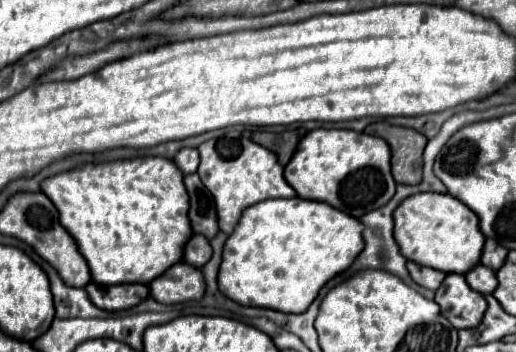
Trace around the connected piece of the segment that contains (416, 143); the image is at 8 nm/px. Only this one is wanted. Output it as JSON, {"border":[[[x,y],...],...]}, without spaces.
{"border":[[[386,121],[374,123],[372,131],[390,145],[392,175],[396,183],[418,185],[422,181],[422,151],[428,139],[414,129],[396,127]]]}

